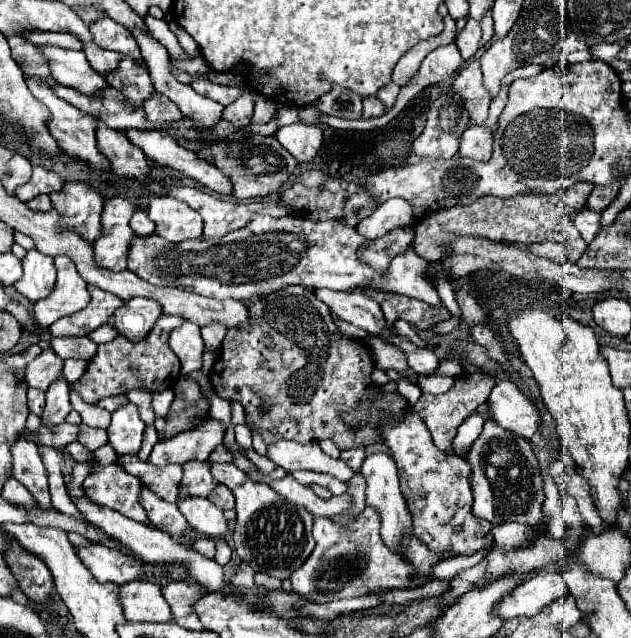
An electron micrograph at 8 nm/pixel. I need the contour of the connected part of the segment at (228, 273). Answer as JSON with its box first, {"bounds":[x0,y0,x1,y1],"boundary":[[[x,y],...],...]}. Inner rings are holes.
{"bounds":[126,216,440,306],"boundary":[[[258,216],[248,222],[248,226],[216,240],[200,238],[174,244],[158,234],[134,236],[126,268],[154,286],[180,286],[218,300],[236,298],[250,302],[258,296],[268,296],[290,284],[298,284],[312,290],[330,288],[344,292],[372,286],[376,290],[422,300],[430,306],[440,304],[436,288],[426,278],[428,262],[414,254],[412,248],[394,258],[386,274],[380,274],[358,260],[356,252],[362,242],[364,238],[356,234],[356,228],[342,226],[342,222],[312,222],[298,216]]]}

